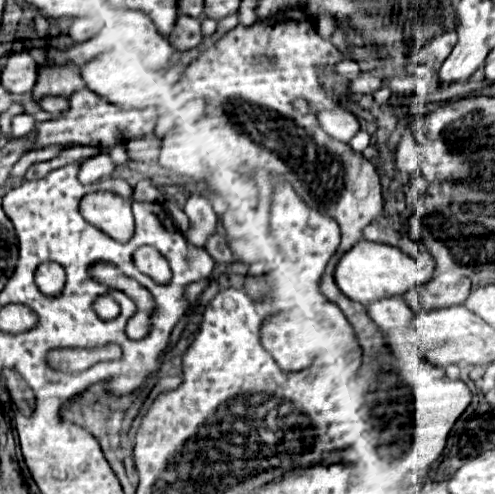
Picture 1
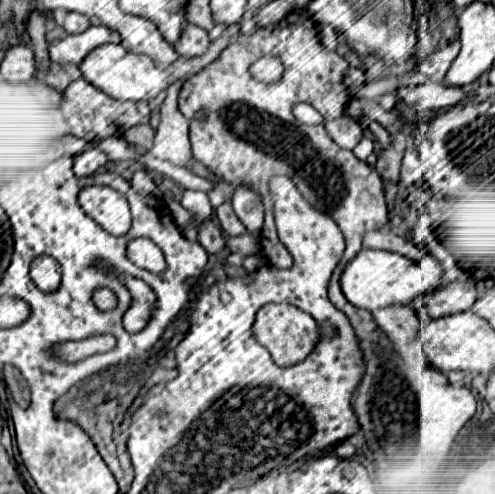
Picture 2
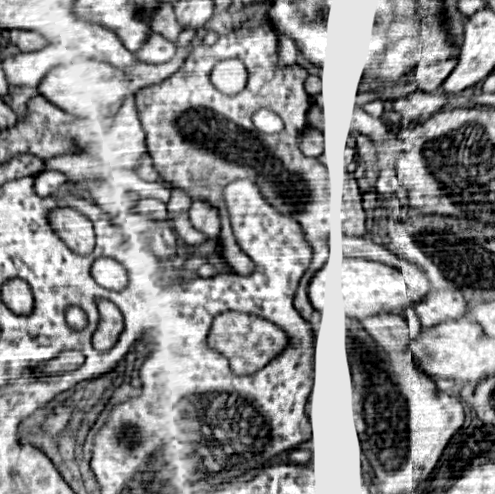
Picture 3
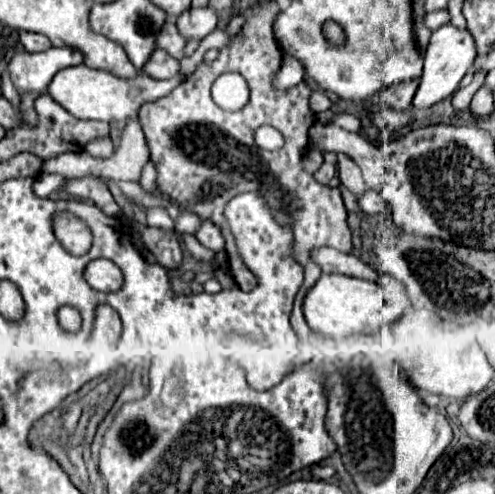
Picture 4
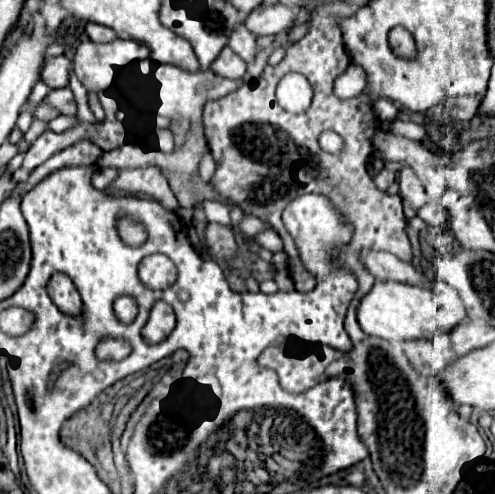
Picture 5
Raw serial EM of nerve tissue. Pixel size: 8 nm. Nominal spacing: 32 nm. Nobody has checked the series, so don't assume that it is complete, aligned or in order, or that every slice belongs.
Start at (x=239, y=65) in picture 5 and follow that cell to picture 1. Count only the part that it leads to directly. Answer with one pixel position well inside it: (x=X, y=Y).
(x=187, y=35)

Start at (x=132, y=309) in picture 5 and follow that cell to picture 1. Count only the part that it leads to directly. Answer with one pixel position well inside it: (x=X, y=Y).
(x=108, y=309)

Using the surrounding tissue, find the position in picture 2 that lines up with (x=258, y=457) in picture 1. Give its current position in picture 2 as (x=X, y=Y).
(x=254, y=450)

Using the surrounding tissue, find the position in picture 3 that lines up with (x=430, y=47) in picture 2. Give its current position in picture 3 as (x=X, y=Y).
(x=430, y=56)

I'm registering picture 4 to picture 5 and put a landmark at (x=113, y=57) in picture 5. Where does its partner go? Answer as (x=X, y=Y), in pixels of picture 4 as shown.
(x=47, y=64)

